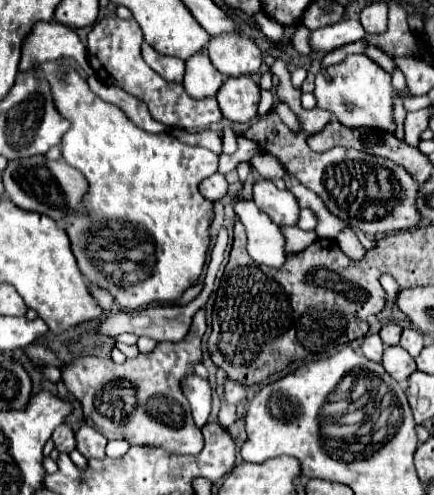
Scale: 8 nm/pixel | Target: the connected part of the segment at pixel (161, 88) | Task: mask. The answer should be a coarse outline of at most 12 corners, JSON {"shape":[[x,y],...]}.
{"shape":[[134,18],[98,20],[88,62],[170,128],[220,122],[218,102],[190,98],[140,56]]}

